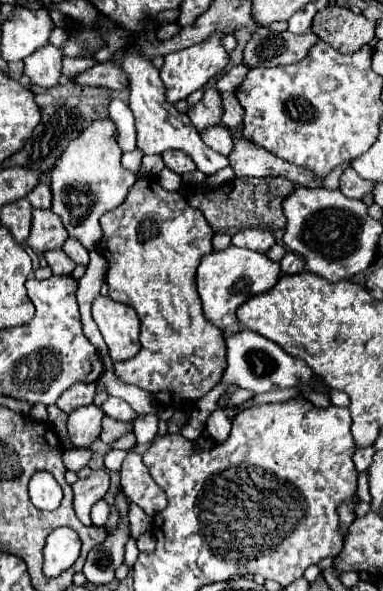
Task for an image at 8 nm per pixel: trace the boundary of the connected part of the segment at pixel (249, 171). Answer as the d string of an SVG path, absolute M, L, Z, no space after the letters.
M247 140L235 142L235 148L229 154L229 162L235 172L235 178L283 176L283 178L291 180L293 184L301 184L307 188L323 186L323 178L315 176L311 170L289 164L281 158L275 158L271 152L255 146L253 142L247 142Z

